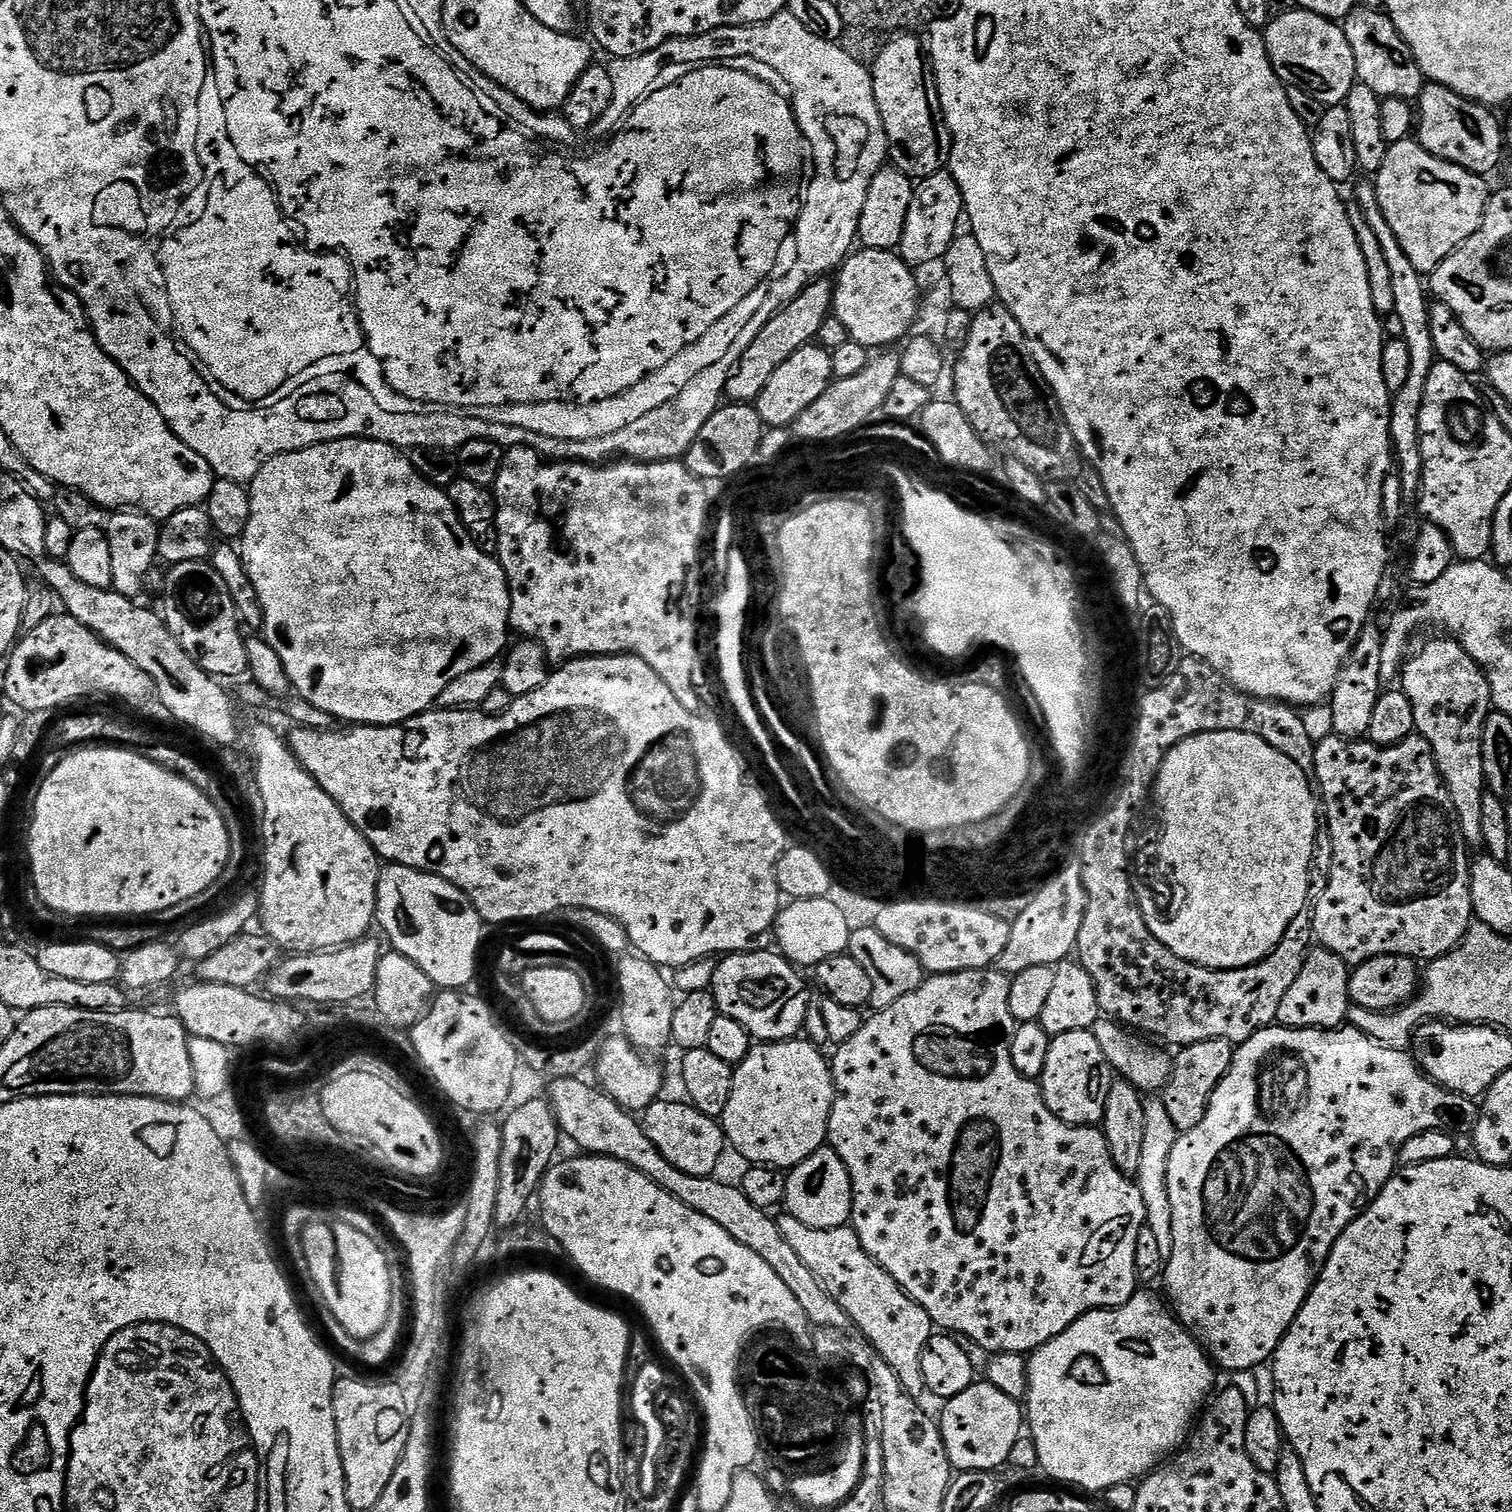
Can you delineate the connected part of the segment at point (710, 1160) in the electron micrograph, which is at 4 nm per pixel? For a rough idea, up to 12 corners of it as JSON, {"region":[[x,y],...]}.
{"region":[[667,1098],[644,1109],[646,1138],[686,1174],[711,1176],[721,1121]]}

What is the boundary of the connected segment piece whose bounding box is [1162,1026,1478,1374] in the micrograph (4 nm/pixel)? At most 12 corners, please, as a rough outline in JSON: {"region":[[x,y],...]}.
{"region":[[1357,1028],[1233,1051],[1166,1186],[1167,1299],[1267,1365],[1473,1097]]}

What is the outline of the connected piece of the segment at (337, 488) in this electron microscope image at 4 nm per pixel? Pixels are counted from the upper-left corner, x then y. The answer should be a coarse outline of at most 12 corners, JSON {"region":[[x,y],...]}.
{"region":[[386,442],[283,452],[238,551],[295,695],[402,724],[509,647]]}

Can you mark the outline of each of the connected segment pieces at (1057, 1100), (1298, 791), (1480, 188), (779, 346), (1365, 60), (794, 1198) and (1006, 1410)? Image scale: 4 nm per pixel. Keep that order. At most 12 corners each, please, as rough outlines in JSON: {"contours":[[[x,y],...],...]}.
{"contours":[[[1095,1031],[1052,1037],[1038,1083],[1062,1122],[1096,1126],[1114,1069]],[[1203,732],[1154,781],[1176,920],[1249,968],[1305,911],[1313,781],[1258,734]],[[1415,139],[1374,183],[1390,230],[1431,274],[1482,226],[1476,172]],[[812,281],[762,326],[726,378],[752,404],[790,354],[815,341],[833,281]],[[1387,11],[1342,27],[1359,83],[1412,102],[1426,83]],[[831,1146],[787,1173],[787,1215],[818,1230],[852,1219],[850,1174]],[[998,1386],[943,1401],[953,1469],[1005,1467],[1026,1416]]]}

